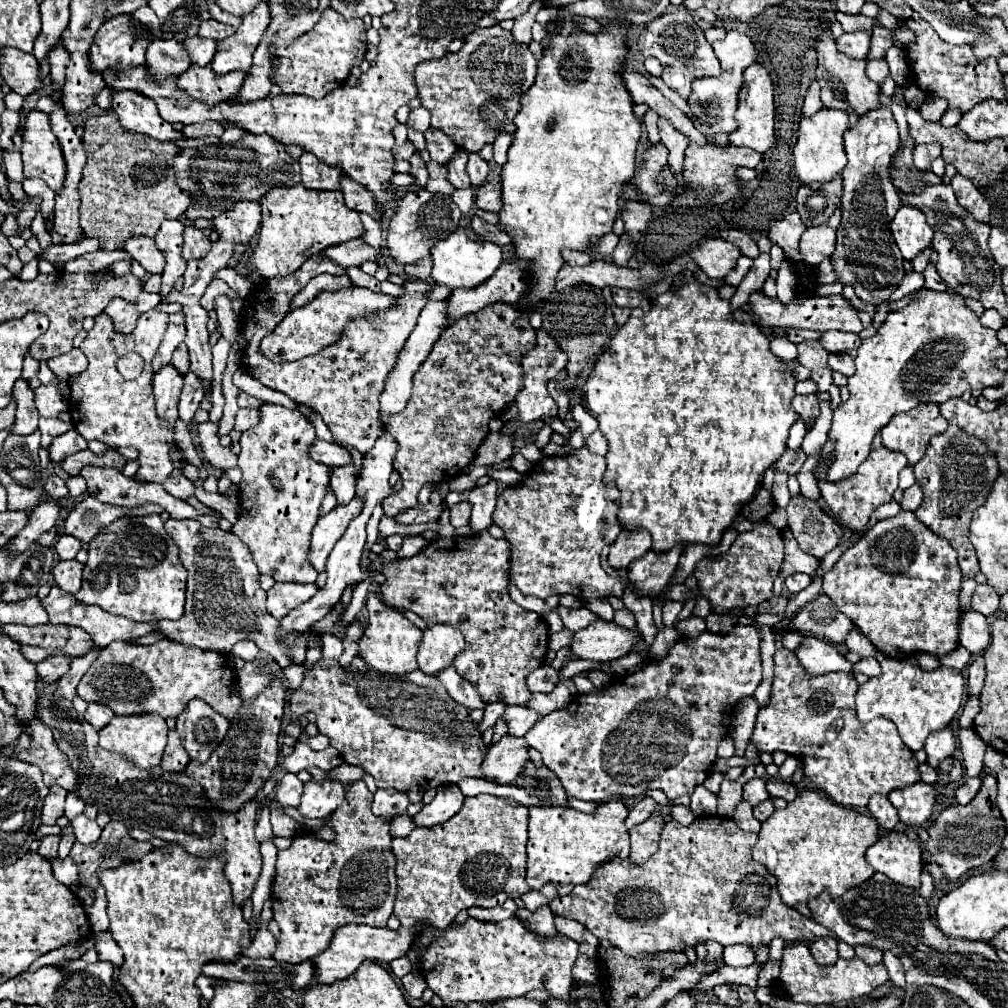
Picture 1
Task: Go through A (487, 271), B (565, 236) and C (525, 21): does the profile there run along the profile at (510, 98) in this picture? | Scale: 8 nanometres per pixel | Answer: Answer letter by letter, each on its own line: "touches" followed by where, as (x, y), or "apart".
A: apart
B: touches (521, 97)
C: touches (517, 39)

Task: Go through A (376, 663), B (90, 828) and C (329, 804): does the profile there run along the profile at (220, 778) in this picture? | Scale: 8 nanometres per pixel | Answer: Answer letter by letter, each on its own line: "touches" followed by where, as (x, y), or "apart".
A: apart
B: apart
C: apart

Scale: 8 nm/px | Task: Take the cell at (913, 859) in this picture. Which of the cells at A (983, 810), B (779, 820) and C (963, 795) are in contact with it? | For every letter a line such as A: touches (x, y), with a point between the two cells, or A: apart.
A: touches (921, 856)
B: touches (867, 849)
C: apart

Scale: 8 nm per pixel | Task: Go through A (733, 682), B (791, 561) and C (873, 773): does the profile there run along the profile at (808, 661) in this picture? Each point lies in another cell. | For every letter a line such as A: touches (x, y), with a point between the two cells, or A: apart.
A: apart
B: apart
C: touches (831, 672)

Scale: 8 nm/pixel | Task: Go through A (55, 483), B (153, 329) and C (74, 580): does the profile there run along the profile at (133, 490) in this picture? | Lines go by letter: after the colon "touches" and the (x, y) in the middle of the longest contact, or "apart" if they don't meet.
A: apart
B: touches (153, 482)
C: apart

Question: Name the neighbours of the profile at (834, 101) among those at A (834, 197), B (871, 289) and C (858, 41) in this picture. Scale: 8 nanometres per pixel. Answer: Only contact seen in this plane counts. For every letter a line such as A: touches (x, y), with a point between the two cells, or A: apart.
A: apart
B: touches (869, 110)
C: touches (846, 54)

